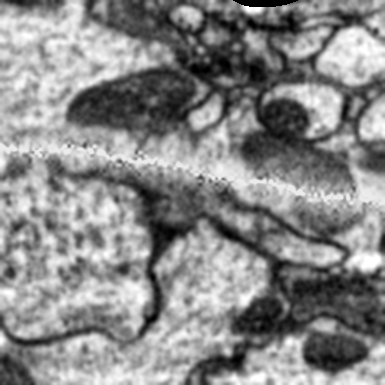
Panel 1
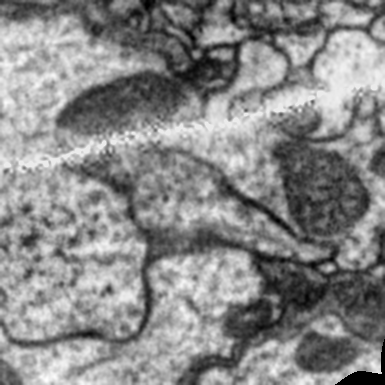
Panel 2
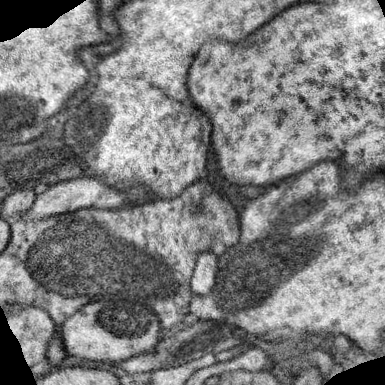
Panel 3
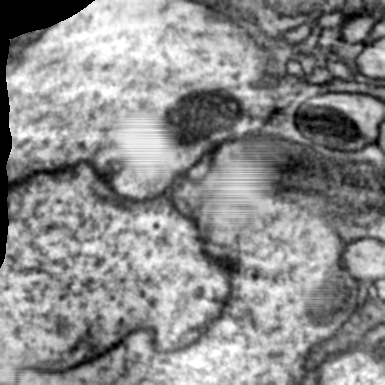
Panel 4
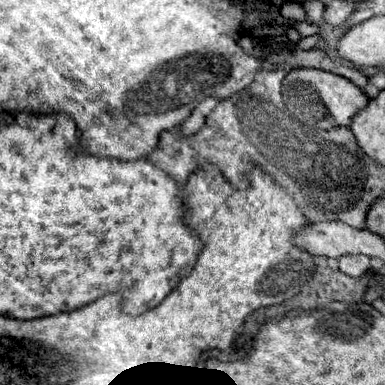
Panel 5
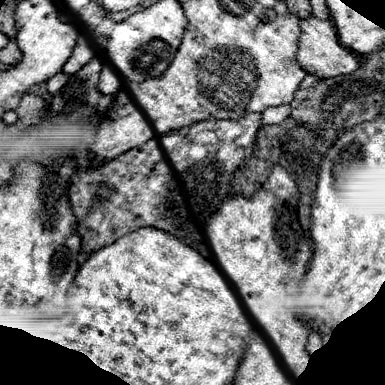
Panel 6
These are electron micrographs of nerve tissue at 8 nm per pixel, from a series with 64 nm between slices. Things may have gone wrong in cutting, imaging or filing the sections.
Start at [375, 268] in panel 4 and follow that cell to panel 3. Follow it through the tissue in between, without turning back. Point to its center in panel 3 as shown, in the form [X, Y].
[87, 191]

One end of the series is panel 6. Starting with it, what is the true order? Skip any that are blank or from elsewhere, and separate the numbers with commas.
6, 2, 1, 3, 5, 4

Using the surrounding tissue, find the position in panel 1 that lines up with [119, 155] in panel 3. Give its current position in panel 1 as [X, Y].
[258, 270]

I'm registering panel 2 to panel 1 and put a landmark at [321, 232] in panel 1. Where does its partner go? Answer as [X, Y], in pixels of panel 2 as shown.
[321, 231]

